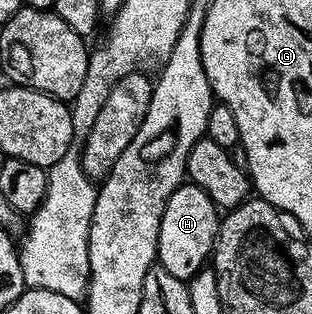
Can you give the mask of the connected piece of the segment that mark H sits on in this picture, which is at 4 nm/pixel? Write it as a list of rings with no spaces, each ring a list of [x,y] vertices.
[[[182,182],[167,198],[167,206],[163,210],[163,222],[159,222],[159,242],[157,243],[156,263],[167,270],[175,278],[188,282],[199,271],[206,267],[207,261],[212,257],[213,244],[217,240],[217,225],[219,223],[219,209],[206,192],[192,182]]]

